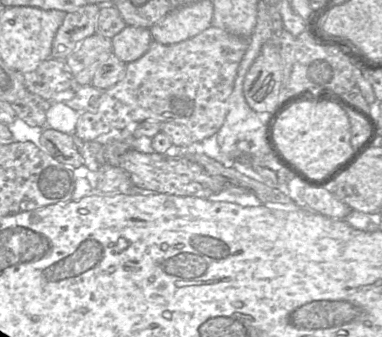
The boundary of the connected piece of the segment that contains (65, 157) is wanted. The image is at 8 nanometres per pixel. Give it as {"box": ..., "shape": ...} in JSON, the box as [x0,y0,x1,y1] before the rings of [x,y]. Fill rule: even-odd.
{"box":[40,127,83,169],"shape":[[[44,127],[40,136],[40,147],[54,159],[71,169],[76,169],[83,164],[83,159],[70,134]]]}

